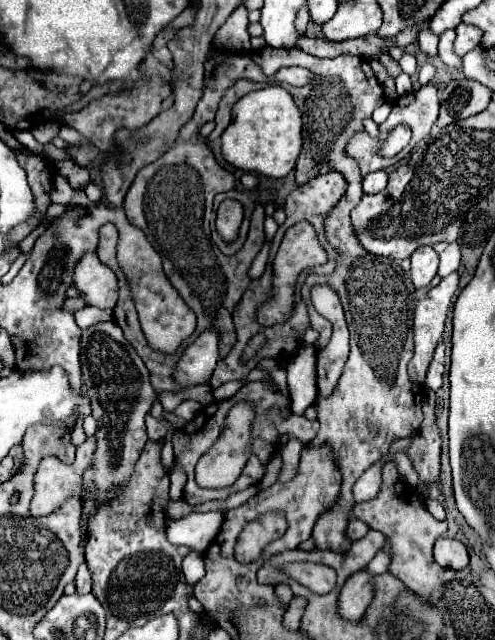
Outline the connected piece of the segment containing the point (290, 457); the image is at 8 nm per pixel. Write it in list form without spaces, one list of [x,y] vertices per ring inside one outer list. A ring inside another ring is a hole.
[[[289,439],[289,443],[281,449],[281,457],[283,457],[283,471],[279,475],[279,481],[287,481],[297,473],[297,465],[299,465],[299,455],[301,455],[303,443],[301,439]]]

